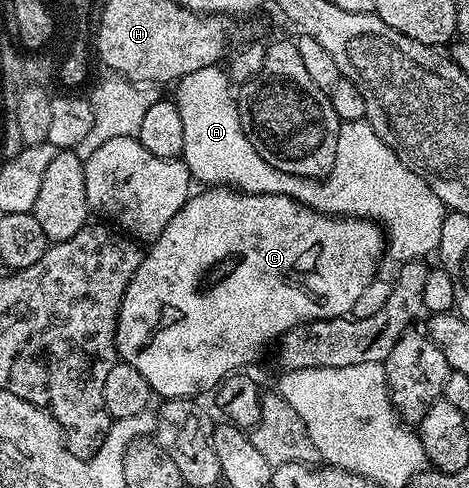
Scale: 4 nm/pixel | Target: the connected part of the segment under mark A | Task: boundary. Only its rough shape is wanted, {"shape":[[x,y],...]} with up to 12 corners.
{"shape":[[228,72],[176,82],[181,158],[203,185],[370,219],[396,264],[448,208],[366,119],[340,122],[322,179],[245,136]]}

